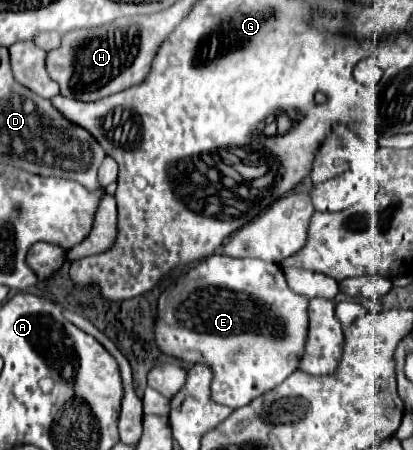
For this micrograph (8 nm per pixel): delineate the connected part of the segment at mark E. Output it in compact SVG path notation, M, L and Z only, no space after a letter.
M220 253L210 255L208 259L202 259L194 269L190 269L186 275L178 277L176 283L172 283L158 299L158 313L156 313L156 323L154 323L154 343L156 347L178 359L180 363L186 365L196 365L196 363L204 363L208 365L208 369L212 371L212 401L220 403L220 405L228 405L232 409L236 407L244 407L246 403L250 403L252 399L256 399L258 395L278 387L290 373L294 373L298 369L298 361L304 353L304 345L306 345L306 333L308 333L308 299L302 295L296 295L294 291L290 291L284 271L276 265L276 263L266 263L260 259L234 259L234 257L226 257Z

